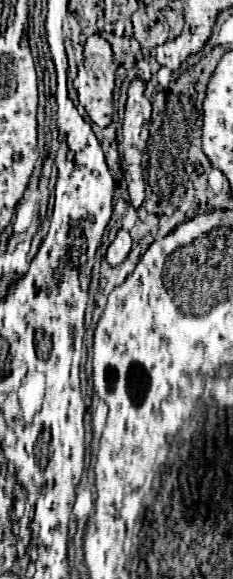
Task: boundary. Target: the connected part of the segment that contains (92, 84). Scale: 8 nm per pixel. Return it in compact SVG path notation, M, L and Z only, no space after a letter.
M100 35L88 37L84 45L84 63L78 71L78 99L92 123L108 127L112 121L112 91L116 65L110 43Z

